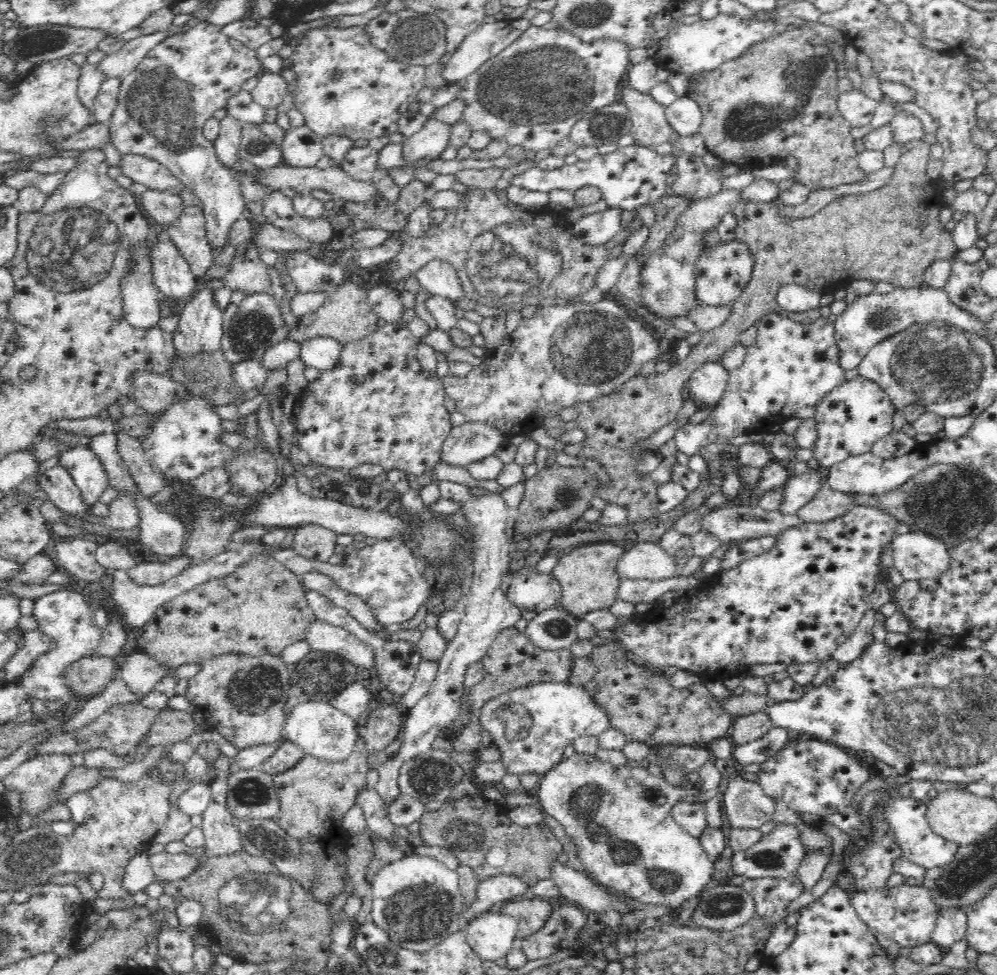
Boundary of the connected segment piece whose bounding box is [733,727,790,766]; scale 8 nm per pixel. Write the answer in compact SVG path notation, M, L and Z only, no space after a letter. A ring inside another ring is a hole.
M772 727L762 738L735 746L734 758L740 765L758 764L775 758L776 754L785 748L790 740L790 734L786 728Z

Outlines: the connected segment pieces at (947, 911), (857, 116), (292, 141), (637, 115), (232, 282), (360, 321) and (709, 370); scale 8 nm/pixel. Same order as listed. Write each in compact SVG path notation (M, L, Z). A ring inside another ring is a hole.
M966 906L939 909L936 928L931 936L931 941L944 950L949 949L955 942L965 938L968 926L968 913Z
M852 89L841 92L837 98L837 109L842 118L852 126L870 126L878 102L869 98L863 91Z
M306 125L290 126L284 144L280 146L282 159L288 166L312 168L324 156L321 136Z
M624 83L620 88L618 102L628 109L629 119L632 120L629 133L636 144L654 147L680 138L668 124L665 106L654 102L649 93L640 92Z
M252 240L236 246L230 270L224 276L224 287L247 295L264 292L281 304L286 296L286 284L276 268L266 267L259 251L259 244Z
M344 282L328 294L326 302L318 310L300 316L297 326L291 329L287 338L301 344L305 340L321 336L333 338L343 347L349 342L362 340L366 336L374 334L379 329L379 317L372 312L372 308L366 303L366 296L367 290L363 288L363 285Z
M720 361L710 362L698 369L687 381L695 400L707 406L716 405L728 384L729 372Z

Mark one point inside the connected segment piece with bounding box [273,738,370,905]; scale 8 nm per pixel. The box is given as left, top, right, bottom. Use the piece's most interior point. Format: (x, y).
(314, 796)

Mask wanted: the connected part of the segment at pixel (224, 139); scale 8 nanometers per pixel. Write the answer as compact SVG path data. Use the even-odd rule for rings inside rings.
M227 111L226 116L220 121L219 135L214 140L216 154L218 159L230 169L240 171L236 168L236 164L240 162L237 158L236 151L238 150L241 141L242 121Z

